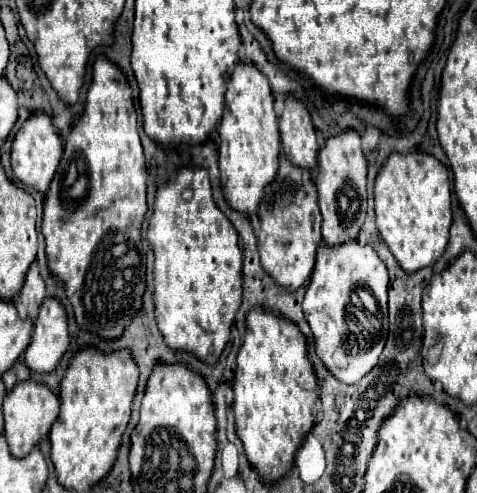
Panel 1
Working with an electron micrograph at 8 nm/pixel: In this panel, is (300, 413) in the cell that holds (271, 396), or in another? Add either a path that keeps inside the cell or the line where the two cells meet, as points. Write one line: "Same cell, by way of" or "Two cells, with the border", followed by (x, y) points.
Same cell, by way of (286, 402)

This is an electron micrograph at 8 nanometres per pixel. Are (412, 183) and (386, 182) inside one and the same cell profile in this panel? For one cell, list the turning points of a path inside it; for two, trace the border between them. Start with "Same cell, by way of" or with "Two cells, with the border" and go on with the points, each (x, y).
Same cell, by way of (399, 186)

